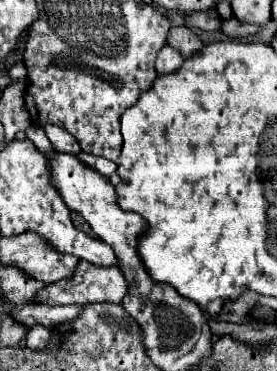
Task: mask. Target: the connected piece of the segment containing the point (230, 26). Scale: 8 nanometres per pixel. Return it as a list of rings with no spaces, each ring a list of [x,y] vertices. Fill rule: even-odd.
[[[235,17],[223,21],[223,33],[229,37],[247,37],[247,35],[253,35],[257,31],[259,29],[255,25],[241,25],[239,21],[235,21]]]

